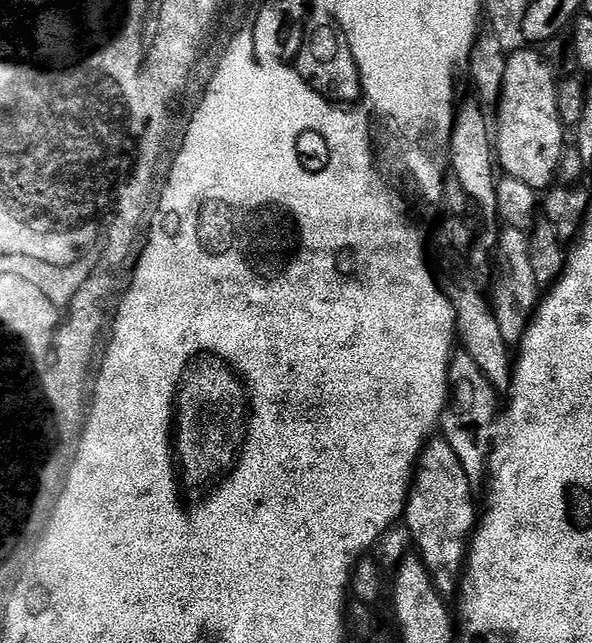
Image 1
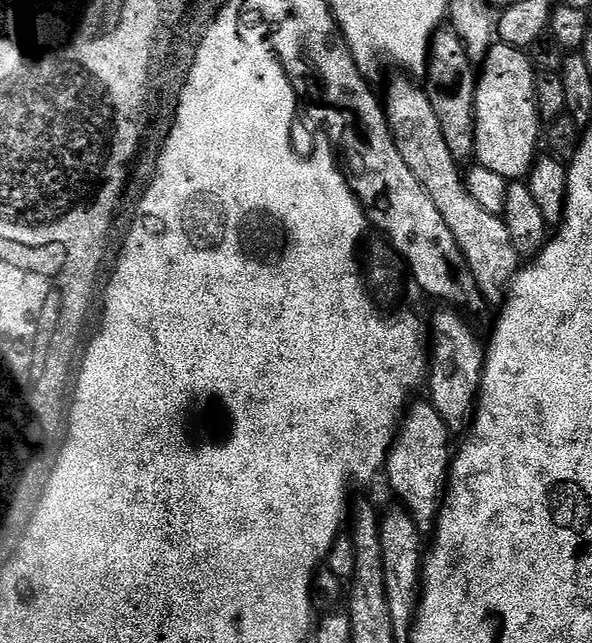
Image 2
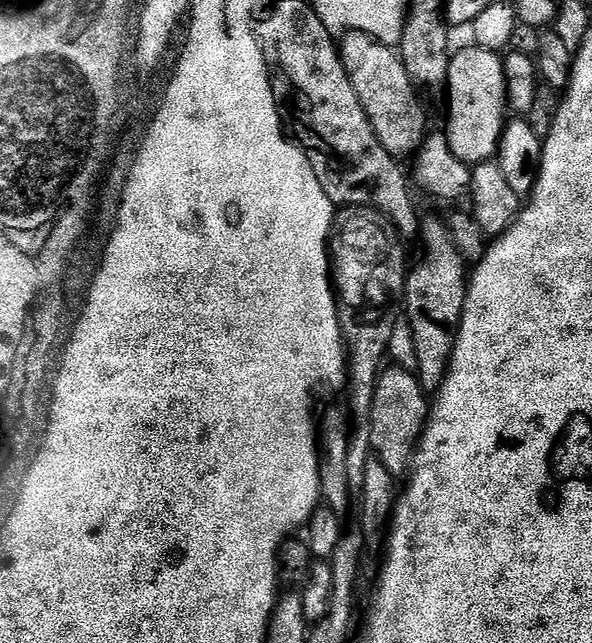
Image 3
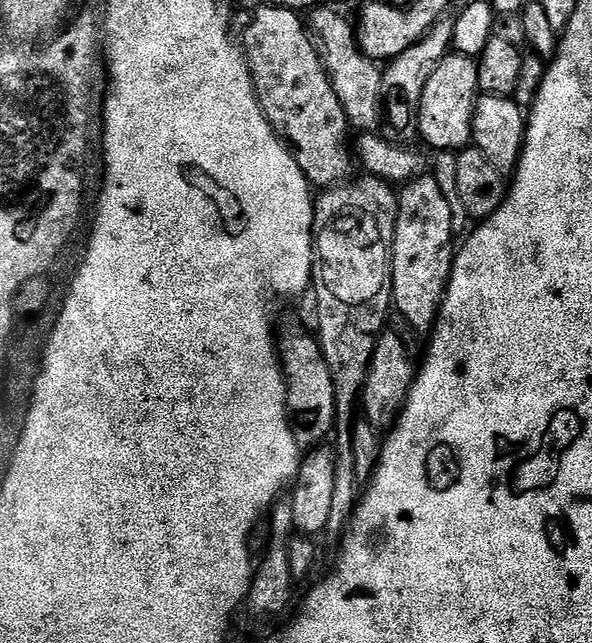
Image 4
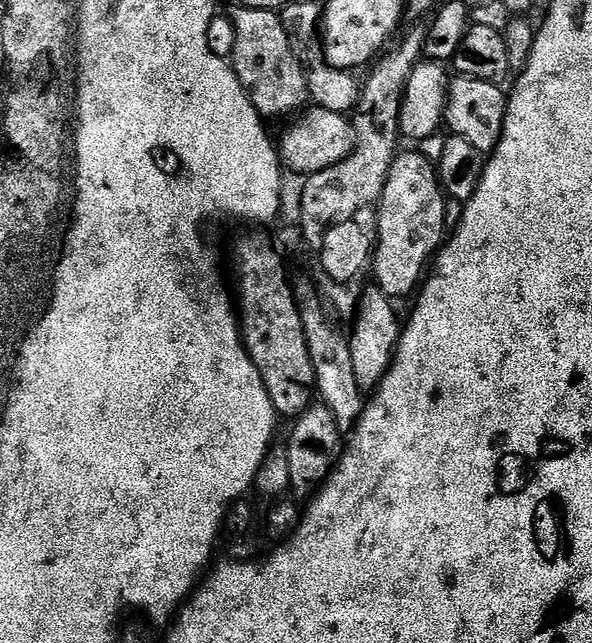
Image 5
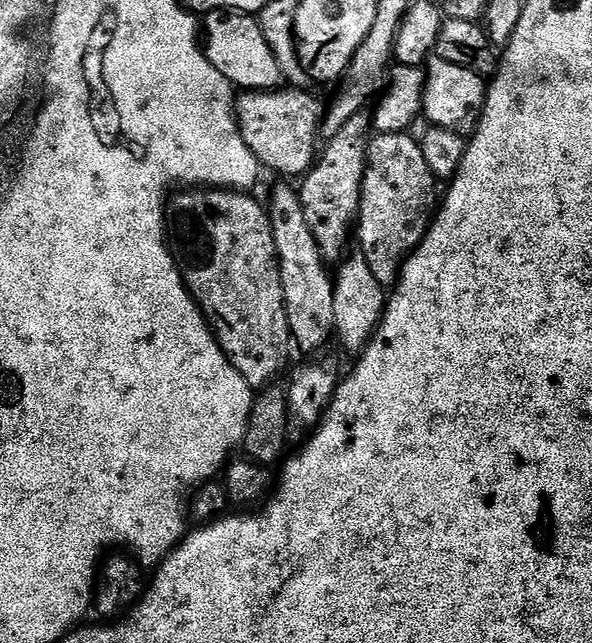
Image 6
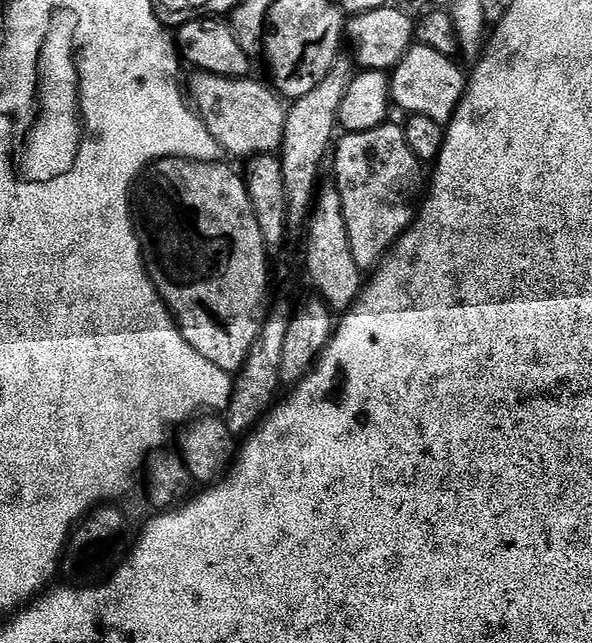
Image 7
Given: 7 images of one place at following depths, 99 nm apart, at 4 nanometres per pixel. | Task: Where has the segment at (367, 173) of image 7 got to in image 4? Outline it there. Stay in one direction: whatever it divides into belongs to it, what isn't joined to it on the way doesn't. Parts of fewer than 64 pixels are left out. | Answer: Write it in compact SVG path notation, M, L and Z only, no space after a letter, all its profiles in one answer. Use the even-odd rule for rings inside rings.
M431 174L420 175L420 176L416 177L416 179L412 179L412 180L408 181L407 183L405 183L403 185L403 187L401 187L399 189L398 199L396 201L396 233L394 234L394 242L392 243L392 302L393 302L395 311L398 310L401 312L402 315L404 315L405 322L408 323L409 326L412 327L414 331L424 332L424 334L431 333L432 329L436 327L436 317L440 311L440 303L442 303L442 301L444 301L444 292L448 288L448 275L452 272L452 262L453 262L453 257L451 255L444 256L444 251L447 250L448 243L450 243L452 240L452 204L453 204L453 201L450 199L450 196L449 196L450 201L448 201L448 196L446 193L443 192L442 189L440 189L439 182L436 181L435 178L430 175Z

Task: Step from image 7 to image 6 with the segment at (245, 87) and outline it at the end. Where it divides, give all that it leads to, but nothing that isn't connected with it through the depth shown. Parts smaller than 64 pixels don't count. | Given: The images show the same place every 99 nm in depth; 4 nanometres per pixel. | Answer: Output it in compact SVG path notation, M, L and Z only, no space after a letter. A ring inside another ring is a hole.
M286 88L270 92L245 91L237 97L234 107L240 133L261 167L300 178L307 175L318 156L324 104L304 90Z

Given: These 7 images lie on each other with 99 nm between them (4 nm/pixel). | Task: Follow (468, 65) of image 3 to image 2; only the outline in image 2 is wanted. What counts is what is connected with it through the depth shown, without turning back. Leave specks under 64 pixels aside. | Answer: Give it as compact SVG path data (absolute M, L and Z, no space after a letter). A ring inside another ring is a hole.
M503 42L491 45L484 57L482 71L476 82L476 146L475 163L486 170L492 170L507 182L520 182L531 173L538 158L536 147L540 144L542 121L536 108L536 78L534 65L527 51L515 48Z

